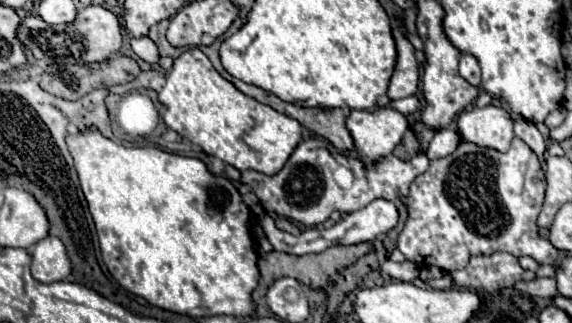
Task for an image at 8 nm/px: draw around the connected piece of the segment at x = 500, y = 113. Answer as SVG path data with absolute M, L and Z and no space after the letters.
M482 107L462 111L458 115L458 133L462 141L496 151L508 151L514 139L512 119L502 107Z

